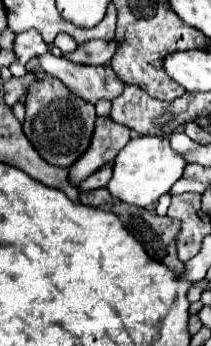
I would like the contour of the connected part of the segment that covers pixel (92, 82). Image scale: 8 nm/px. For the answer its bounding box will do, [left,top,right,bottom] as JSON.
[38,52,124,104]

